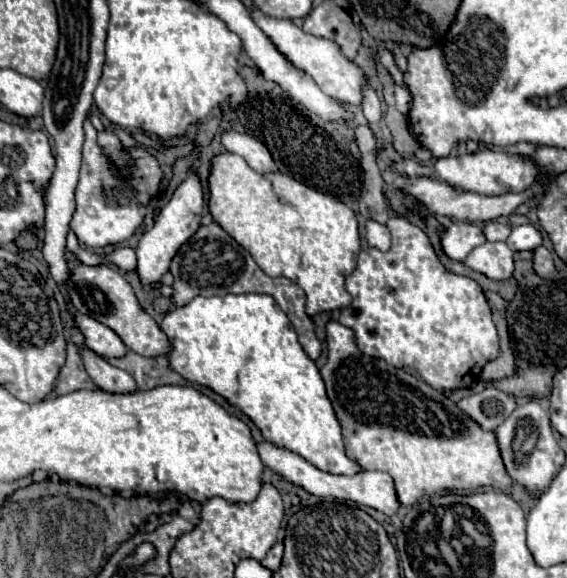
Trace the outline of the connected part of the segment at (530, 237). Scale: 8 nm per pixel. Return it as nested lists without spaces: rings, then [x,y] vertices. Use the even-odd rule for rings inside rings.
[[[519,225],[511,229],[511,235],[507,237],[507,245],[511,251],[533,251],[537,245],[541,245],[541,233],[533,225]]]

